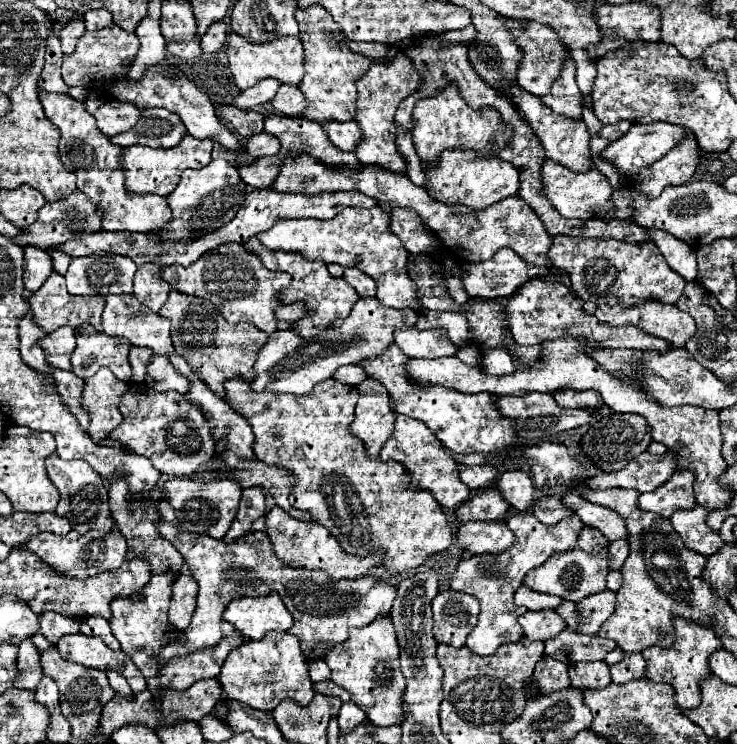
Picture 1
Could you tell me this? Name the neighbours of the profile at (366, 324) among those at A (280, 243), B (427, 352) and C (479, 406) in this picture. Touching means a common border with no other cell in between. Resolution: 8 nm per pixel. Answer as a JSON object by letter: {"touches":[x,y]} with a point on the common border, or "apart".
{"A":{"touches":[396,308]},"B":{"touches":[400,329]},"C":{"touches":[378,356]}}

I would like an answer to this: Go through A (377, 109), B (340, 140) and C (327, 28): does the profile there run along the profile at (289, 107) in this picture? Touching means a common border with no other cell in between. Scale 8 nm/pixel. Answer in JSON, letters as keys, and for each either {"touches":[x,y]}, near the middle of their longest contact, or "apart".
{"A":"apart","B":"apart","C":{"touches":[305,99]}}

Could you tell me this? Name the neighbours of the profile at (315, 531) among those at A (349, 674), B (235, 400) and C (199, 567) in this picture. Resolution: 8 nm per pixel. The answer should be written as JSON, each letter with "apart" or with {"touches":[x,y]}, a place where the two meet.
{"A":"apart","B":{"touches":[346,550]},"C":{"touches":[302,566]}}

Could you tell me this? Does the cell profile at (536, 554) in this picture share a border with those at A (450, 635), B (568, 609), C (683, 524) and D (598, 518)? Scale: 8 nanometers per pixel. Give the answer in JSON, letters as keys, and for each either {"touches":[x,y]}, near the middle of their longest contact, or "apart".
{"A":{"touches":[478,608]},"B":"apart","C":"apart","D":{"touches":[579,518]}}

